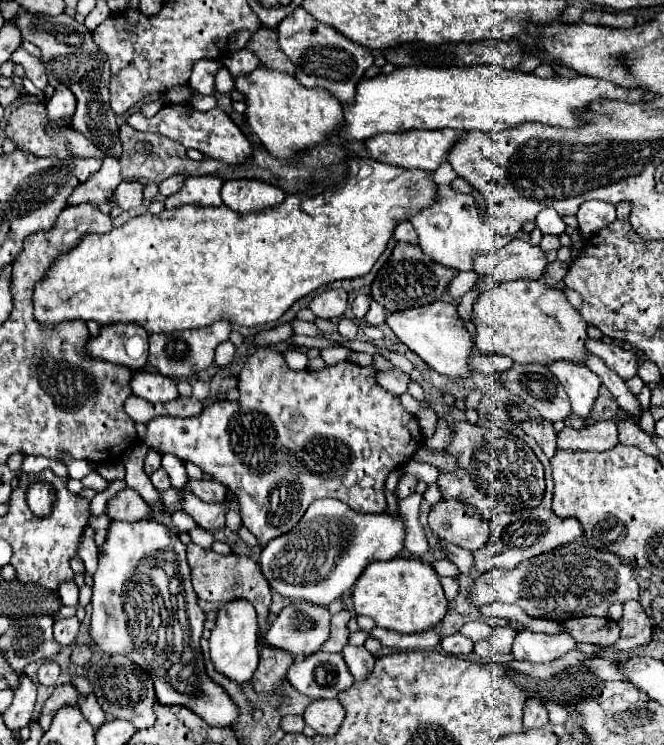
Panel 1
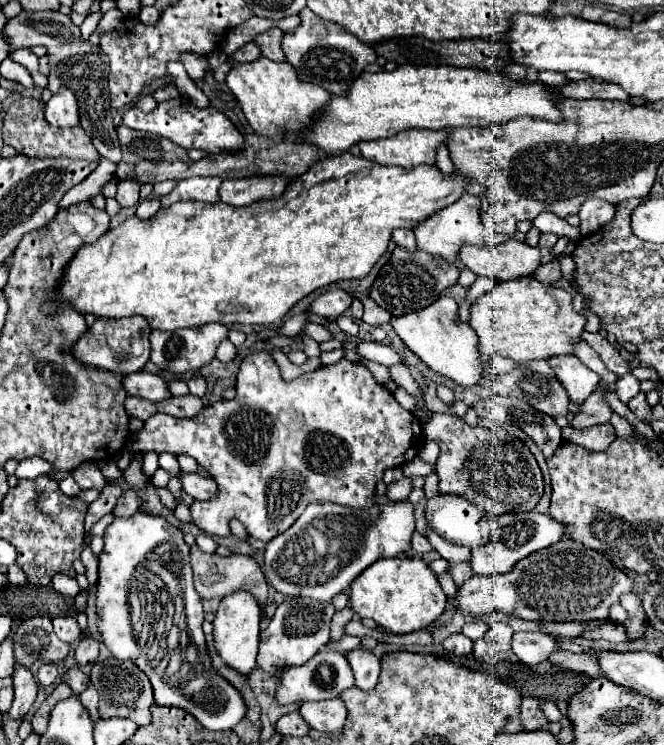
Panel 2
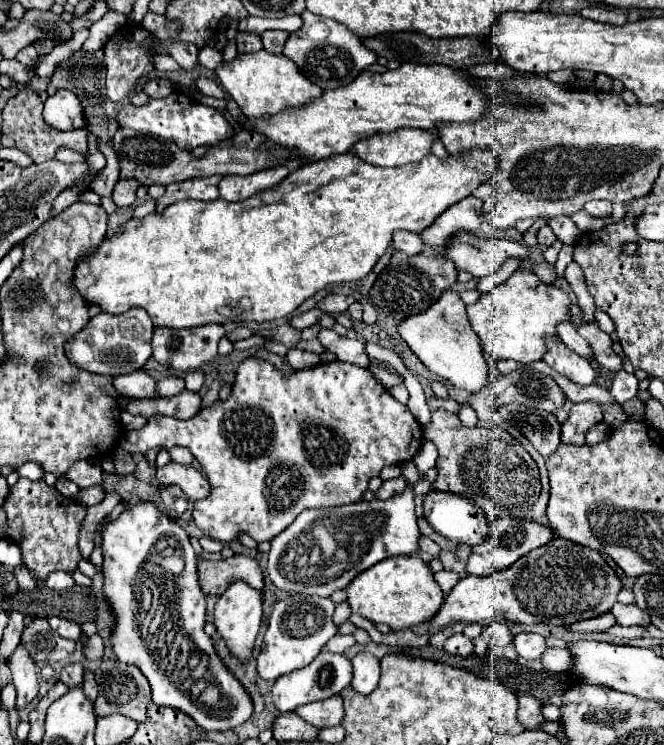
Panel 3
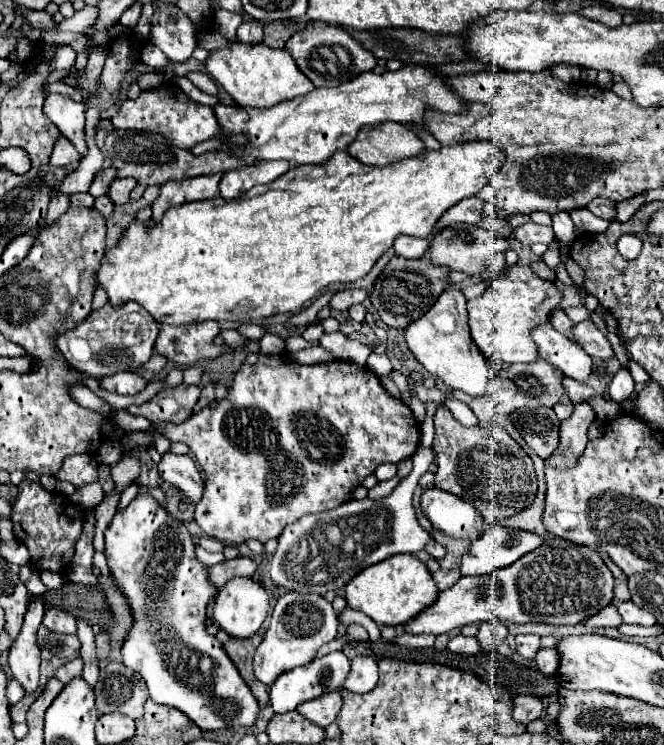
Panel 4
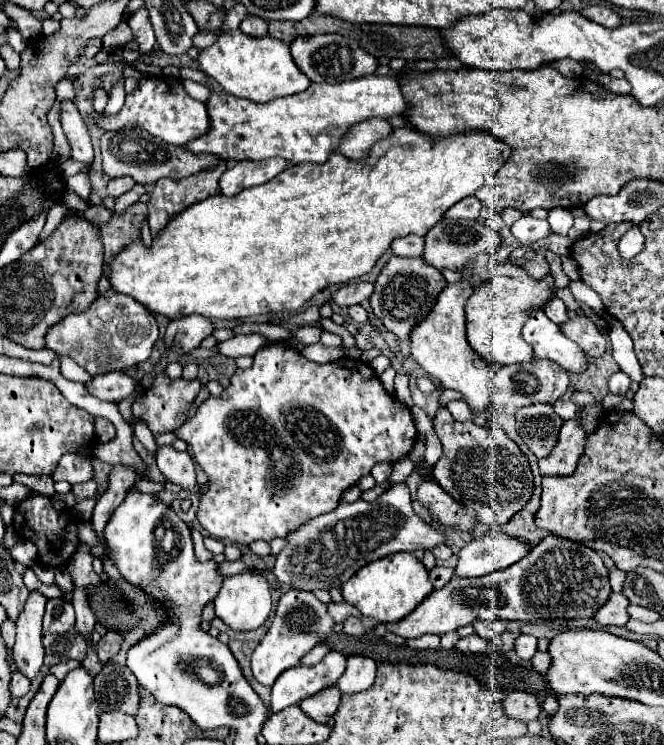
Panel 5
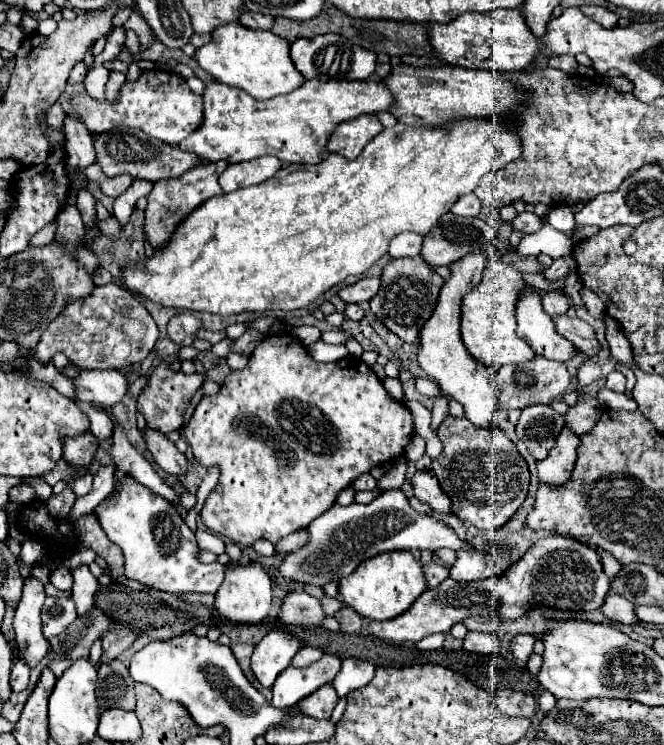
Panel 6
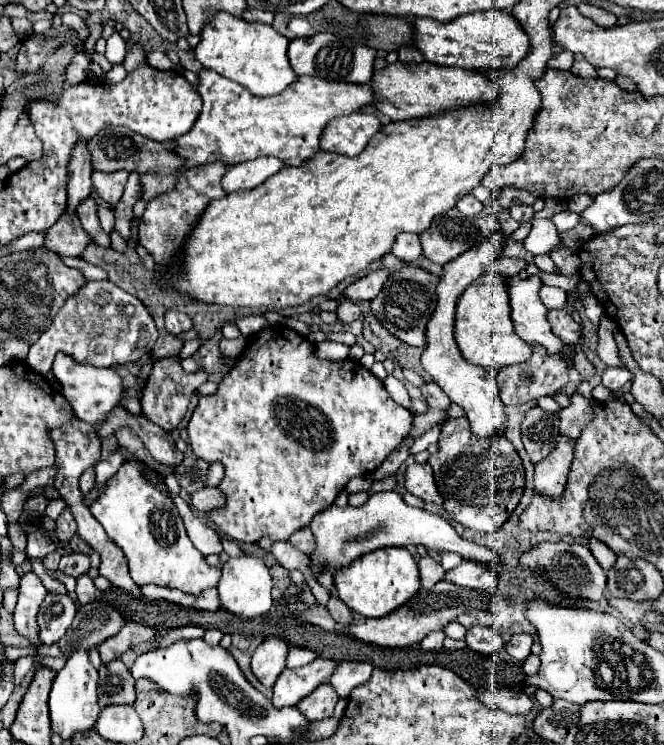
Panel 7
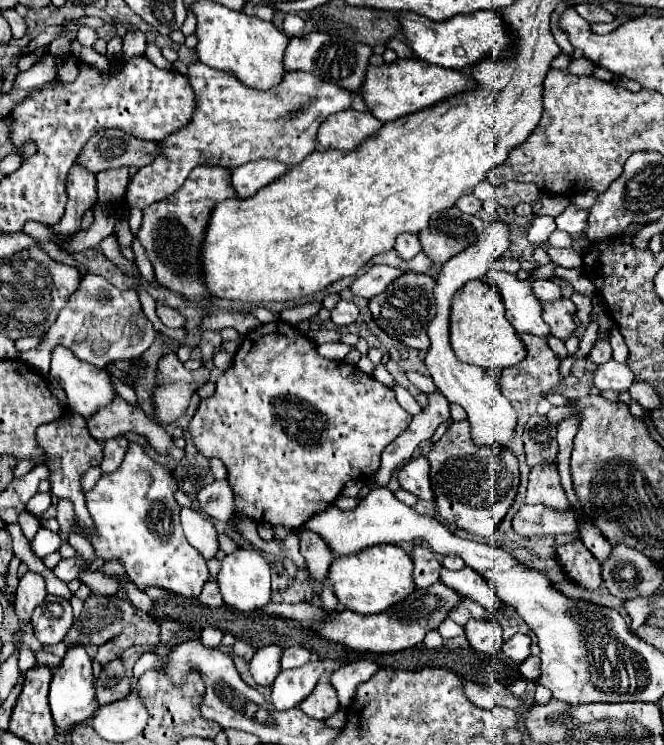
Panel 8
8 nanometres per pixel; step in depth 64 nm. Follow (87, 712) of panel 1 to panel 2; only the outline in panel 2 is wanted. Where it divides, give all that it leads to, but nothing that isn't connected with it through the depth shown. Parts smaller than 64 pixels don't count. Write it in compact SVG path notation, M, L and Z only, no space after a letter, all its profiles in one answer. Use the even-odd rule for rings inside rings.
M88 684L88 688L80 694L80 700L88 708L92 720L98 720L98 692L96 692L96 688L92 684Z

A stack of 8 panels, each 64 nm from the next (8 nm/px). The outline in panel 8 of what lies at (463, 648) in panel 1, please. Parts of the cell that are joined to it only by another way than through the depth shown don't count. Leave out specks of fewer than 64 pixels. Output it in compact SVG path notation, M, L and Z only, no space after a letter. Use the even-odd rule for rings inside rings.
M494 618L468 620L468 624L464 624L464 636L474 650L486 654L498 654L504 644L502 626Z

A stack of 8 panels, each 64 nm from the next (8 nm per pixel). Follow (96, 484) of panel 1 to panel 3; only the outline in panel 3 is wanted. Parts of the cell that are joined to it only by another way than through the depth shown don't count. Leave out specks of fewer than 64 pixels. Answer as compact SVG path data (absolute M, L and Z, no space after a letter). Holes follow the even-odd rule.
M98 458L78 460L76 464L70 466L70 470L64 474L64 478L72 480L72 482L78 484L80 488L88 488L88 486L94 486L94 484L102 484L100 460L98 460Z

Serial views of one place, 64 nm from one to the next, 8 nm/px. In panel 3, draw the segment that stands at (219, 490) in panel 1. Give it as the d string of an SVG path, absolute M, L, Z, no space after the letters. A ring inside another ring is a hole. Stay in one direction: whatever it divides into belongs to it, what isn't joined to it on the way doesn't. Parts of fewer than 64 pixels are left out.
M168 462L166 466L156 470L156 478L160 484L176 484L182 488L188 500L196 502L202 500L210 492L208 480L194 468L194 466L184 466L178 462Z

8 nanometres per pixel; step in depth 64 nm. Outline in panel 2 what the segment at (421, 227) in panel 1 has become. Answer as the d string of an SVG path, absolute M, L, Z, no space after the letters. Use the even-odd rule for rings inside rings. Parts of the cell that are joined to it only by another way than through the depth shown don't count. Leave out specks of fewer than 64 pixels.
M442 144L437 148L436 151L436 166L438 166L439 170L443 174L453 174L454 173L454 165L451 162L448 148L445 144ZM462 196L452 206L442 208L442 212L436 212L436 216L428 218L414 232L416 232L418 248L422 252L428 252L432 256L440 256L440 258L444 258L444 260L454 264L456 258L458 258L458 252L460 252L460 246L464 242L476 244L476 246L484 246L482 230L484 230L484 224L480 220L480 198L478 196Z

